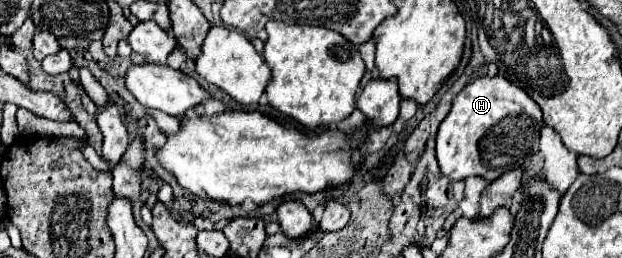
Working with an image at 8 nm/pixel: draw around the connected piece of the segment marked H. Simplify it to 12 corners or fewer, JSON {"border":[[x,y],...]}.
{"border":[[476,77],[438,127],[442,175],[488,181],[538,151],[540,107]]}

